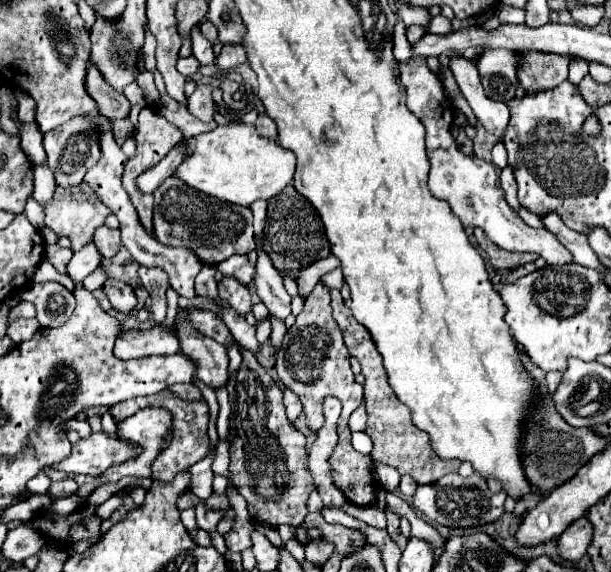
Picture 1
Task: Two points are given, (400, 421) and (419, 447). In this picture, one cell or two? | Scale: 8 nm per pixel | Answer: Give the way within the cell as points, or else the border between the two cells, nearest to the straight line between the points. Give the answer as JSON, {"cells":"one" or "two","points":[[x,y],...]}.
{"cells":"one","points":[[407,432]]}

